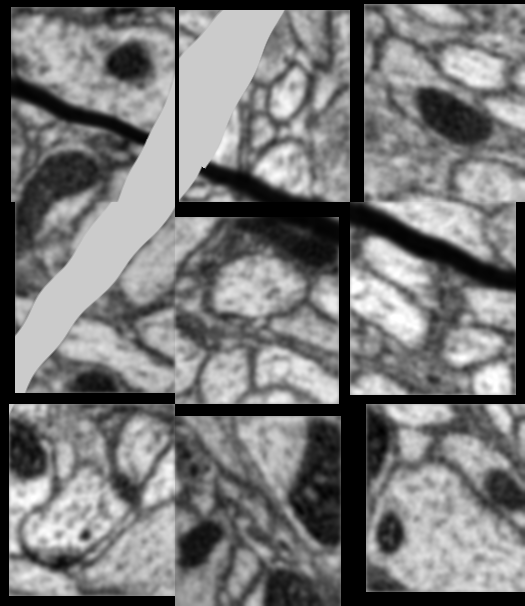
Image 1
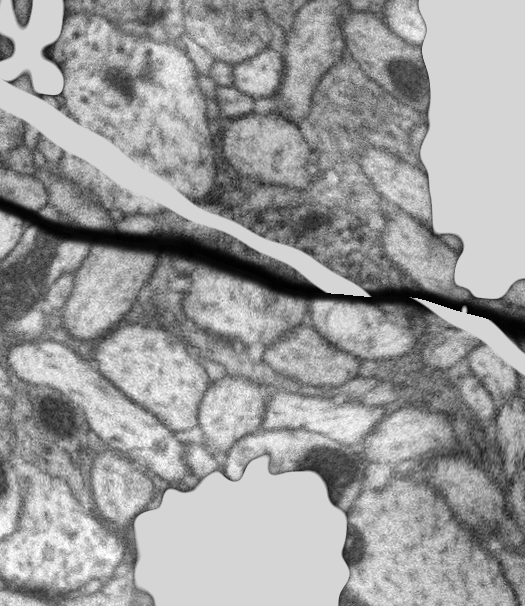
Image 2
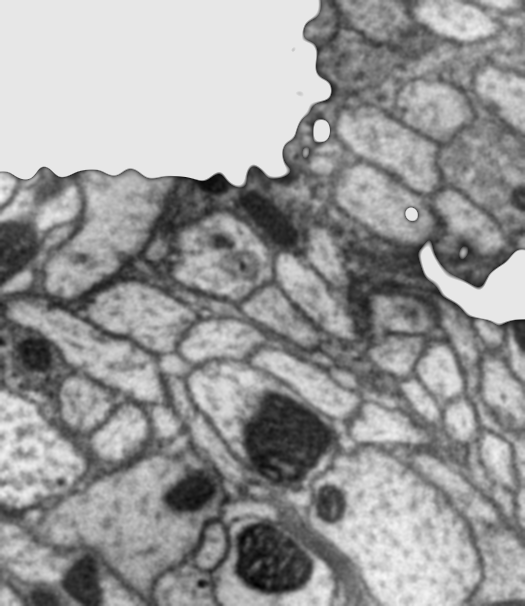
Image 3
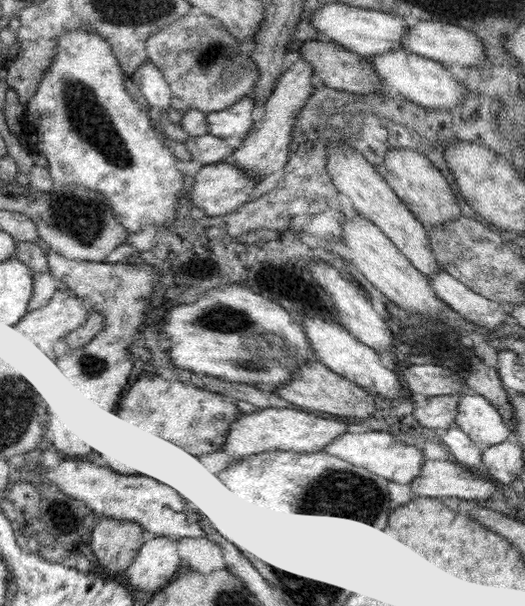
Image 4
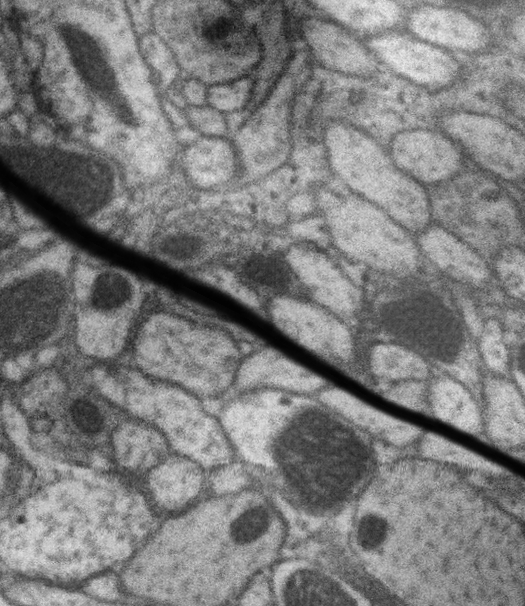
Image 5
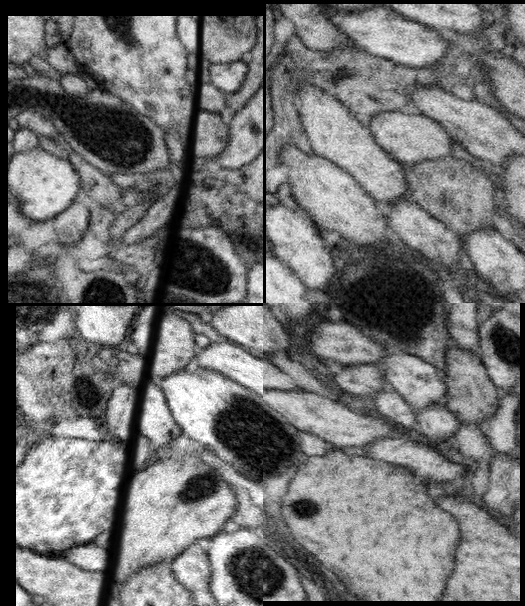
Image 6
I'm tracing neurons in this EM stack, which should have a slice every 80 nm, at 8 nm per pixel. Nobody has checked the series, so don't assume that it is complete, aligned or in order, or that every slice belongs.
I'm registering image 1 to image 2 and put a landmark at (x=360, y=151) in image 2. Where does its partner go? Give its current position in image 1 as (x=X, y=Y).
(x=374, y=177)

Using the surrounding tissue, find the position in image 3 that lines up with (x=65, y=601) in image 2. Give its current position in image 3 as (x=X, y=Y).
(x=16, y=518)

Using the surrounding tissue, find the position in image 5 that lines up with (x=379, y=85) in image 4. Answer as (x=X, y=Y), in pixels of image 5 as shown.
(x=390, y=71)

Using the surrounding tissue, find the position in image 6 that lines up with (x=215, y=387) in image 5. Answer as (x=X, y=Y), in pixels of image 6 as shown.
(x=166, y=370)

